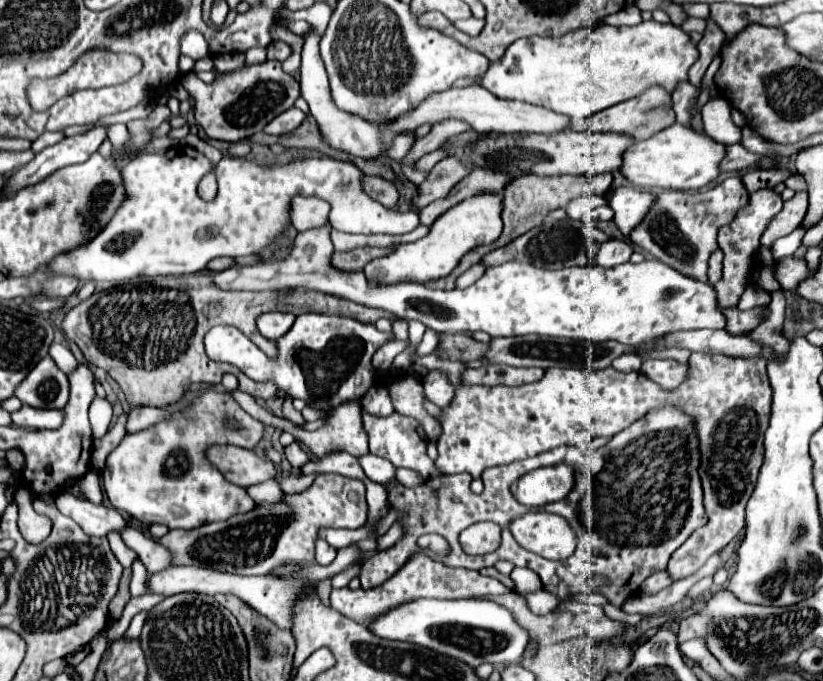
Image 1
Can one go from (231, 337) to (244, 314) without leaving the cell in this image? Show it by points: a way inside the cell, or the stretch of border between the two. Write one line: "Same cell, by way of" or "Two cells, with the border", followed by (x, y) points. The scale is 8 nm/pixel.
Two cells, with the border (215, 362), (208, 357), (203, 346), (203, 340), (208, 331), (218, 325), (237, 327), (270, 359), (274, 360), (275, 358)

